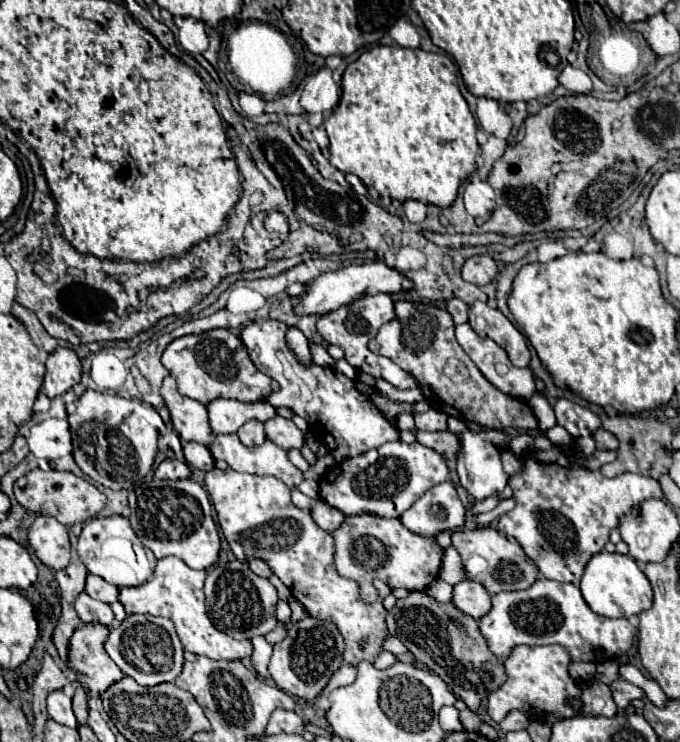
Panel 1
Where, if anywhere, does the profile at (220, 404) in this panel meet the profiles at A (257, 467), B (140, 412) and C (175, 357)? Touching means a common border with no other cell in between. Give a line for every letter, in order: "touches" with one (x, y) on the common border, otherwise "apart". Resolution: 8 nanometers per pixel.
A: touches (225, 433)
B: apart
C: touches (235, 399)

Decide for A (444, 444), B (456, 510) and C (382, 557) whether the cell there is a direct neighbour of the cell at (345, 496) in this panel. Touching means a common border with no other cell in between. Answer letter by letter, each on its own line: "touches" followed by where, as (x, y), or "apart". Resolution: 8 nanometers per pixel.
A: touches (435, 451)
B: touches (422, 494)
C: touches (374, 515)

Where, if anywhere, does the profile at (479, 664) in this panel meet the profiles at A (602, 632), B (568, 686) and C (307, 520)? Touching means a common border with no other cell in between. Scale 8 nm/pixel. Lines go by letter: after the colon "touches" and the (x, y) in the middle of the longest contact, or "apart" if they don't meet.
A: touches (487, 644)
B: touches (499, 685)
C: touches (386, 624)

